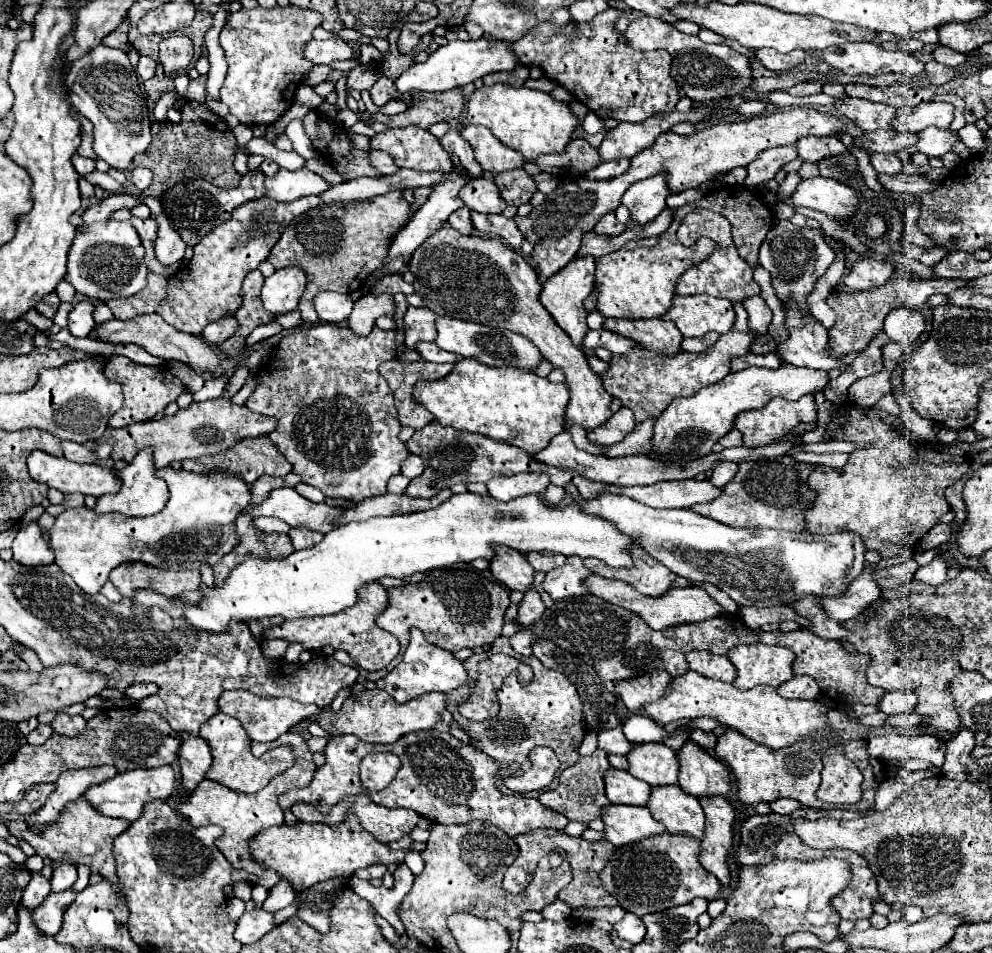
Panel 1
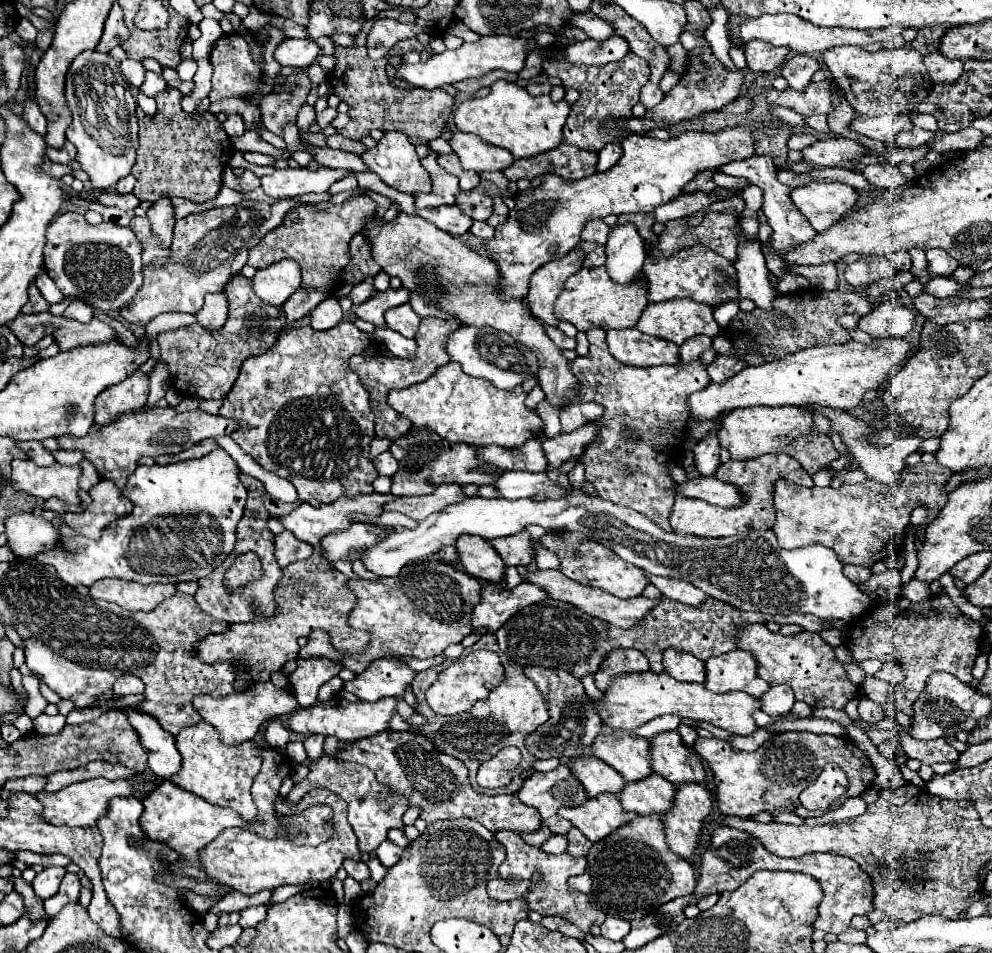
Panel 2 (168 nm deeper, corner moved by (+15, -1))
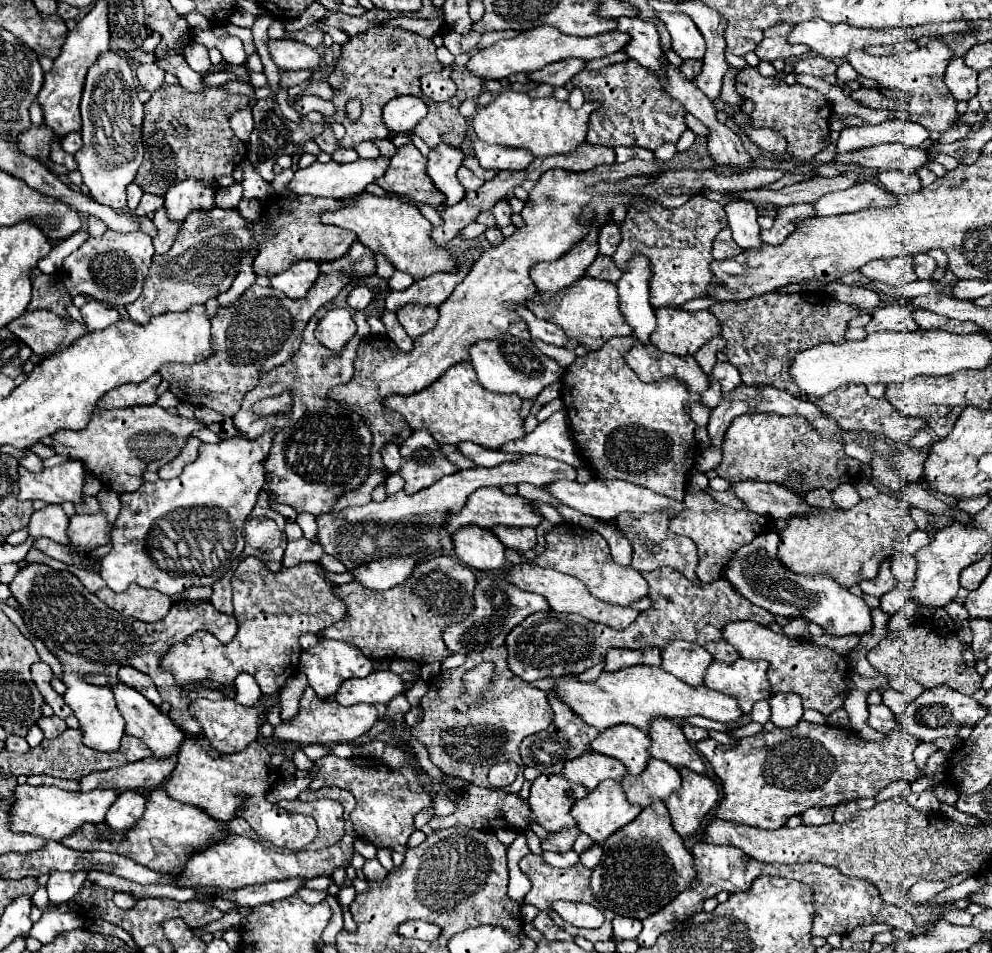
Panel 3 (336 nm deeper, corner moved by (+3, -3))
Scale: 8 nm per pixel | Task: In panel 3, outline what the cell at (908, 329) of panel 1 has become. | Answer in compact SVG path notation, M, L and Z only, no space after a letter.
M889 305L879 307L873 311L873 319L867 323L867 333L877 331L917 331L917 323L913 321L911 311L907 311L903 305Z

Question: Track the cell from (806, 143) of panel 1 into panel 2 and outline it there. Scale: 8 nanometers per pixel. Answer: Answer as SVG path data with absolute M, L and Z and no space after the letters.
M829 137L829 139L819 139L811 147L805 147L801 153L807 163L813 163L817 167L837 167L845 161L855 159L857 155L863 155L865 147L851 139Z

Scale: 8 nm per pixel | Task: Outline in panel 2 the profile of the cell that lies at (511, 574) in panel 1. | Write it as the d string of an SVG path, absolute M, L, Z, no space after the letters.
M463 535L457 539L459 561L469 575L487 583L501 583L505 579L505 563L489 541L477 535Z

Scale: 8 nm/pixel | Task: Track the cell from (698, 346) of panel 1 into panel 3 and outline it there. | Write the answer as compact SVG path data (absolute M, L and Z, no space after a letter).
M717 335L717 337L713 337L709 343L705 343L693 357L695 357L695 361L701 365L701 369L709 375L709 371L713 369L713 365L715 365L715 361L717 361L717 353L719 351L723 351L723 347L725 347L725 339L721 337L721 335Z

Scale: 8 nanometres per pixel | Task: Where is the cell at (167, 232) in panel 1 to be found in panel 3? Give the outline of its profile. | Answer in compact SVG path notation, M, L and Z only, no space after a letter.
M185 179L165 193L165 209L173 221L183 221L191 211L209 211L215 207L215 187Z

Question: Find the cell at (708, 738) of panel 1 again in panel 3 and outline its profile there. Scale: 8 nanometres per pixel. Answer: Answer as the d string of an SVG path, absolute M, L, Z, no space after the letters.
M683 723L683 733L685 733L685 737L687 737L689 741L693 741L693 743L697 743L697 741L709 737L709 733L707 733L705 729L693 727L693 725L689 725L689 723Z

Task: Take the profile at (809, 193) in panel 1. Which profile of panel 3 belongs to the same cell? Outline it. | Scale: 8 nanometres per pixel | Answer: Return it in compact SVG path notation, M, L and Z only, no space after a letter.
M863 181L845 191L823 195L819 201L815 201L815 215L843 215L871 207L893 207L895 203L897 199L893 193L871 181Z

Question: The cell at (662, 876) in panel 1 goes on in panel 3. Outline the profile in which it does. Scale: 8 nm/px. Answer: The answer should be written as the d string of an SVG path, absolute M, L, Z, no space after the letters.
M661 801L641 809L633 823L615 831L603 843L603 857L593 869L591 889L599 905L611 909L615 915L645 919L663 909L673 895L687 889L693 879L693 857L685 849L683 839L671 827L669 811Z

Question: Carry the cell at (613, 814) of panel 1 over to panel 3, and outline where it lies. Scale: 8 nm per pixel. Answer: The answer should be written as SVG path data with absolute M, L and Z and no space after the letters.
M607 779L601 787L595 787L587 797L579 799L571 809L571 815L577 821L577 827L601 845L617 829L631 823L639 811L641 807L627 801L621 785Z

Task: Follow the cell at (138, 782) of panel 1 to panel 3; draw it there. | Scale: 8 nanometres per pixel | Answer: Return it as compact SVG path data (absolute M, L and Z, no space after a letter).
M17 785L13 799L11 799L11 809L9 809L11 831L61 841L63 837L67 837L75 829L79 829L83 823L105 821L105 813L115 799L117 799L117 793L113 789L95 789L89 793L69 793L69 791L63 791L57 787Z

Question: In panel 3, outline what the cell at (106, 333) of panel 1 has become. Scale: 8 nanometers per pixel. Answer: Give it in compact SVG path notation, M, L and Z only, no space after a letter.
M27 311L13 319L7 329L25 341L37 355L53 355L87 333L85 325L65 321L49 311Z

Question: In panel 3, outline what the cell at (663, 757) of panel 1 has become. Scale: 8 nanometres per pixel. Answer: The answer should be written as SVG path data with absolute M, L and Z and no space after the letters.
M609 727L591 741L591 749L619 759L631 775L639 775L649 761L649 735L637 727Z

